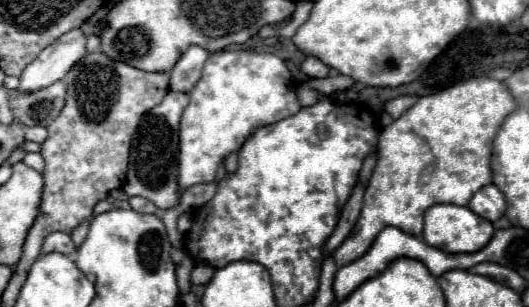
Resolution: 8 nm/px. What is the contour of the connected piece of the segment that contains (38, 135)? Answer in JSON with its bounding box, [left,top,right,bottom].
[26,125,48,143]

